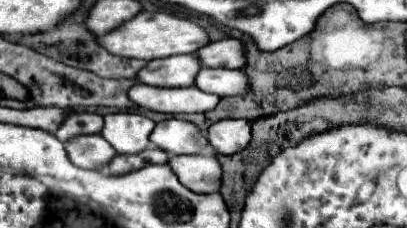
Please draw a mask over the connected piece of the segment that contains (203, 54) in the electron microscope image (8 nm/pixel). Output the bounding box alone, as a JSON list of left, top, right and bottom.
[196,39,244,69]

